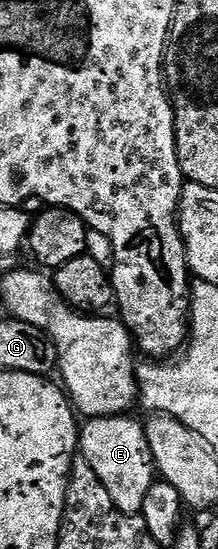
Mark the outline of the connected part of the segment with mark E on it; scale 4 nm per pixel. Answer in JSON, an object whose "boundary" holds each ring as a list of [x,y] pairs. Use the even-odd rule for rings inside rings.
{"boundary":[[[130,415],[96,416],[88,419],[79,430],[78,451],[81,459],[93,466],[93,474],[101,478],[101,486],[109,490],[113,506],[130,516],[138,516],[145,506],[145,493],[157,479],[155,459],[149,450],[147,430]]]}

